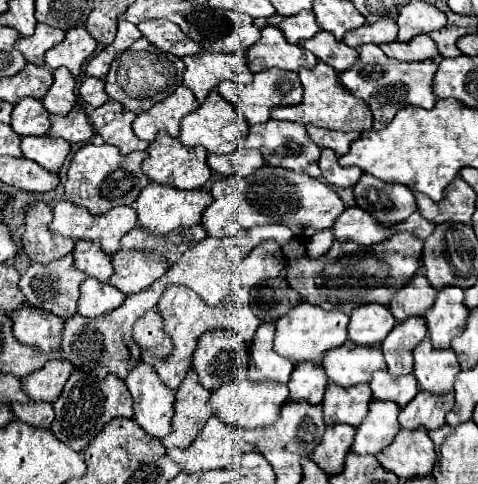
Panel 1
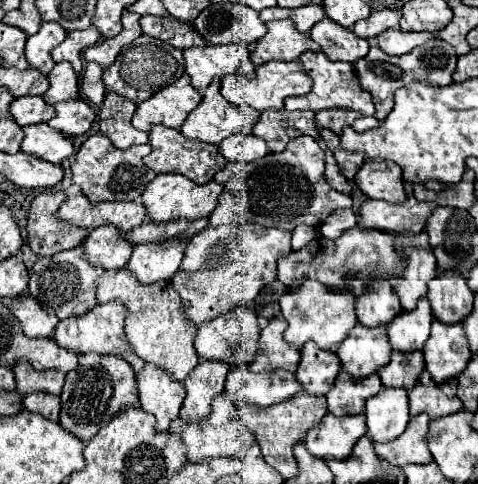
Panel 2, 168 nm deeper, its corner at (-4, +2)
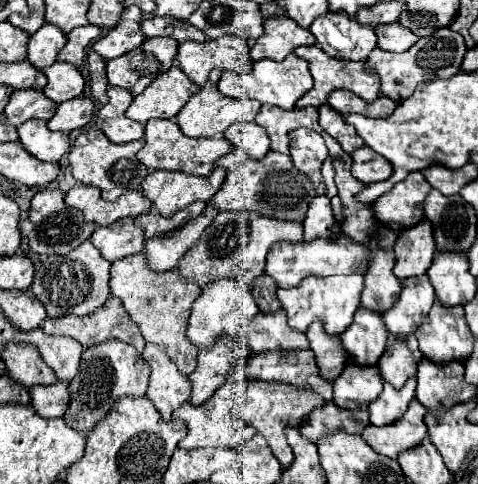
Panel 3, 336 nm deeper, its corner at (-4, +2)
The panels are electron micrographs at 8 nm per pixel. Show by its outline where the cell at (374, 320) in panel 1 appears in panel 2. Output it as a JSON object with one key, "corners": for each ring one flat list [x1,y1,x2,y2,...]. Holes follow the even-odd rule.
{"corners":[[373,280,367,284,367,292,355,300,355,312,363,326,379,326,391,322,401,306,387,280]]}

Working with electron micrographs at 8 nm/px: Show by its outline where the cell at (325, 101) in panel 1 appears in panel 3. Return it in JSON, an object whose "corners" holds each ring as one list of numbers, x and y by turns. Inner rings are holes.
{"corners":[[301,46,301,48,295,50,295,54,297,54,299,58,303,58,303,60,309,62,309,72,311,72,313,82,315,82,313,88,299,98,299,102,295,104,295,110,305,108,305,106,315,106,315,108,323,106,323,104,327,102,327,96,329,96,333,90,349,90,349,92,357,94,359,98,363,98,363,102,375,102,375,100,379,98,379,94,381,94,381,92,379,92,379,78,377,78,375,74,371,74,371,72,363,66,363,62,351,62,351,60,331,58,331,56,327,56,319,46,307,46,307,48]]}

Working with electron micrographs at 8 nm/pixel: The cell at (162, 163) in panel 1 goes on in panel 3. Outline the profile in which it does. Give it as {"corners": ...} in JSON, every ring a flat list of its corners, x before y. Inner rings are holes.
{"corners":[[149,120,145,124,145,146,139,152,139,162,149,170,175,170,193,176,207,176,215,162,231,150,225,138,187,138,173,120]]}

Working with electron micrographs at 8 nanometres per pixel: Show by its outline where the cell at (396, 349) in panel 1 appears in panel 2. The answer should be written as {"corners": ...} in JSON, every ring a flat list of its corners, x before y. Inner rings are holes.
{"corners":[[423,296,423,298,419,298,419,302,413,310,403,310,397,318,393,318,387,324,391,348,403,350,403,352,423,350,423,346,429,338,431,320,433,320,431,304]]}

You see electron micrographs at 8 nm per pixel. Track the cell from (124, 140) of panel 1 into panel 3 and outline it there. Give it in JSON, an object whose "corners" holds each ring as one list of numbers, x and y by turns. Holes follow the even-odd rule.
{"corners":[[109,88,107,96,109,96,109,102,97,114,97,122,95,122,97,128,113,144,125,144,125,142,141,140,143,138,143,126,125,116,127,108,133,102,133,96,127,94,127,90,123,90,123,88]]}

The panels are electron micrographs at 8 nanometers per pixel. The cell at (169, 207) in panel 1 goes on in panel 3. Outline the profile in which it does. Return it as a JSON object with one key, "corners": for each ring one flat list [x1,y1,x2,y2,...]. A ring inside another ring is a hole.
{"corners":[[215,168,213,174,209,174,209,176,187,176,183,172,163,172,163,170,155,170,155,172,151,172,143,180,141,188,143,188,143,194,153,202,155,210,161,216,171,216,177,210,183,210,183,208,187,208,189,204,193,204,197,200,209,202,215,196,215,192,223,186,223,182,225,182,225,170,223,168]]}

